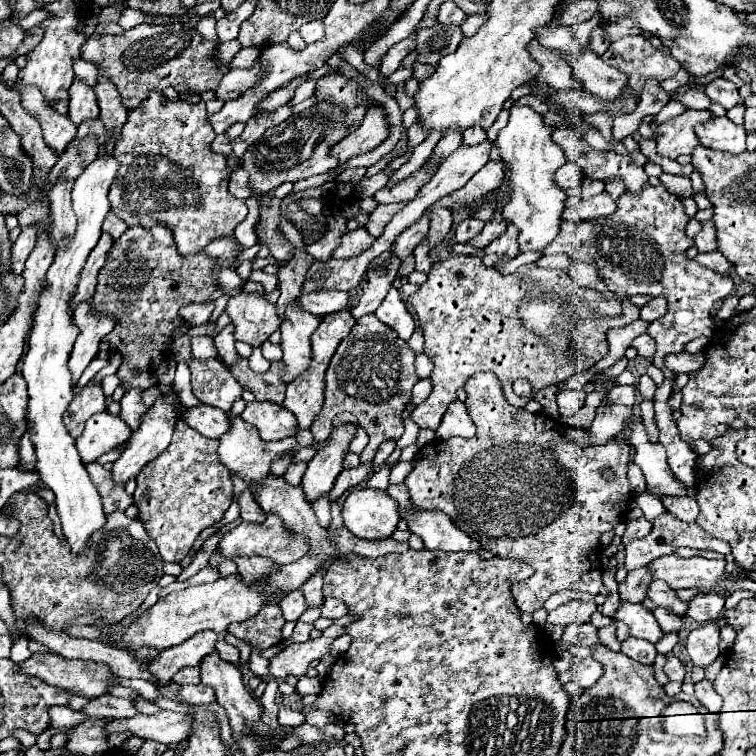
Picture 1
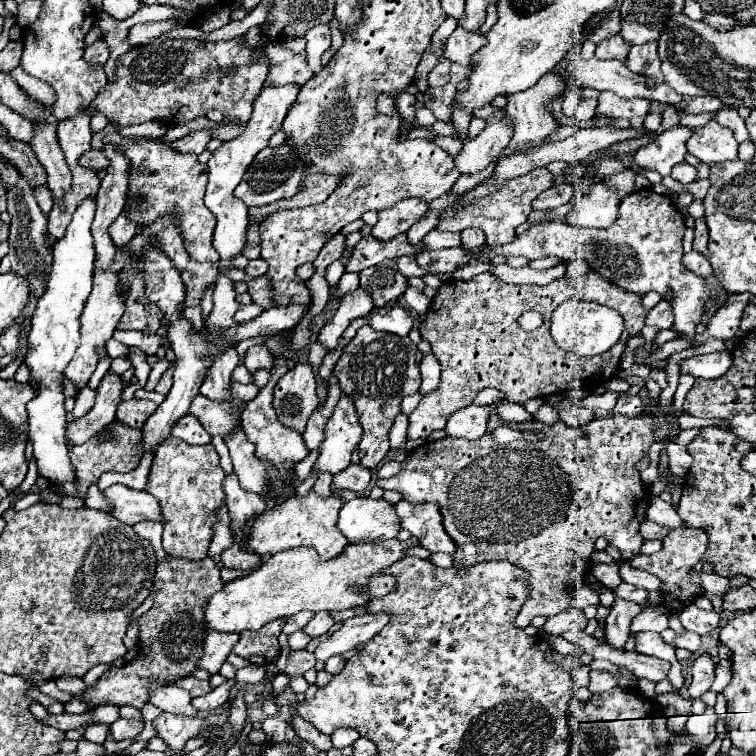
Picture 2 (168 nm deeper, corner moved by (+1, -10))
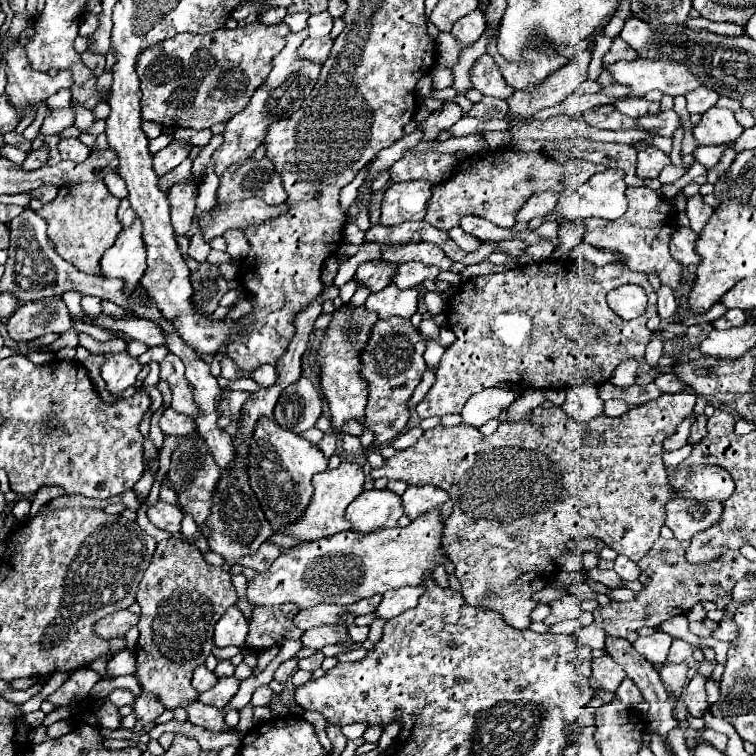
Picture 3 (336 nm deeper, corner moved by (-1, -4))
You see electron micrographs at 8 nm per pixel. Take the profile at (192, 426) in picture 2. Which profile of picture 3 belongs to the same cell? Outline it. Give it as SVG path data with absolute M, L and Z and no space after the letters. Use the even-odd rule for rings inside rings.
M168 408L160 418L160 430L164 434L184 434L186 436L186 434L192 434L194 430L198 430L198 426L196 426L194 418Z

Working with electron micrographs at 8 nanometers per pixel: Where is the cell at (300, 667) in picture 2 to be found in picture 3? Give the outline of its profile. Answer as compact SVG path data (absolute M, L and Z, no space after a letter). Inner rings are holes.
M290 658L290 660L282 662L282 664L278 666L276 674L274 674L274 680L278 680L278 682L286 682L286 680L292 676L292 672L296 670L296 666L298 666L298 658Z

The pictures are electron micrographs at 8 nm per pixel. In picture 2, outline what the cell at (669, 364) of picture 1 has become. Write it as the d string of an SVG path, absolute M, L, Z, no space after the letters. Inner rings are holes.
M726 350L694 356L680 362L680 368L692 374L694 378L716 378L728 372L730 366L732 366L732 352L726 352Z

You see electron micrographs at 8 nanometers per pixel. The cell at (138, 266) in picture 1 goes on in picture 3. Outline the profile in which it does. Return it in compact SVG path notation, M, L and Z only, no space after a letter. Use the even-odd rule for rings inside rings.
M184 182L174 184L168 190L168 198L172 204L172 224L178 236L186 236L192 226L192 218L196 210L196 196L198 196L198 188Z

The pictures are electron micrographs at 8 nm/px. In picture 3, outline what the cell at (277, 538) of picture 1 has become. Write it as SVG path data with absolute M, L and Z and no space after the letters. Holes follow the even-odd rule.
M342 462L334 470L326 470L326 472L316 474L312 484L314 484L314 494L312 494L308 508L304 510L304 514L296 522L282 526L278 530L280 534L300 538L300 540L318 540L318 538L330 538L330 536L350 528L350 522L344 520L344 510L354 500L354 496L358 496L362 492L362 484L364 484L362 468L356 462Z

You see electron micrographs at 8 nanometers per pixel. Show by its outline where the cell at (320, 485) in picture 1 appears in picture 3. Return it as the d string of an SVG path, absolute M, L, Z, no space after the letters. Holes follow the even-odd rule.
M344 304L342 308L334 310L332 322L326 330L326 336L320 344L318 352L318 368L320 368L320 390L324 398L328 400L330 406L330 424L334 434L342 434L342 426L348 420L360 420L364 416L366 400L368 400L368 386L366 380L360 376L360 362L358 362L358 352L368 340L368 334L378 320L376 314L370 314L364 306L352 308Z

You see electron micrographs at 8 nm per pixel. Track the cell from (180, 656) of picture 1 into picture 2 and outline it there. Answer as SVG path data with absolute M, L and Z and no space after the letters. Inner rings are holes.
M208 632L204 640L204 656L200 658L200 668L208 670L210 674L216 674L220 666L226 662L228 654L232 652L234 644L238 642L240 634L230 632Z

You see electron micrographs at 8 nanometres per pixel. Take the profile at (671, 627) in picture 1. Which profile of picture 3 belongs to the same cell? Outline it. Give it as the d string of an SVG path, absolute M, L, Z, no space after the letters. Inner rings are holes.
M726 618L718 624L718 628L714 630L714 638L716 640L722 640L722 642L732 642L738 634L738 626L734 626L734 620L732 618Z

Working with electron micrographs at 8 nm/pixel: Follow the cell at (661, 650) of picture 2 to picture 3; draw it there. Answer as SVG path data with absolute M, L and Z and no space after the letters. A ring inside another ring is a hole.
M656 630L654 634L650 636L640 636L636 642L634 642L634 648L652 664L656 662L666 662L666 656L668 656L668 648L672 644L672 636L666 634L666 632L660 632Z

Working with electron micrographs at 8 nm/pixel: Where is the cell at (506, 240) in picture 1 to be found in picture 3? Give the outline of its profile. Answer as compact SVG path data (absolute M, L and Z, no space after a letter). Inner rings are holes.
M502 146L496 150L486 150L482 154L476 154L468 160L464 160L454 178L450 178L450 182L442 182L438 186L432 186L432 198L428 202L428 212L426 212L426 222L436 226L438 230L450 230L452 226L460 226L460 220L468 214L472 216L480 216L484 220L490 220L492 224L500 226L500 228L512 228L516 222L516 214L520 212L522 204L526 202L526 198L530 198L532 194L540 192L540 190L554 190L554 192L564 192L568 186L578 186L584 184L592 174L606 170L602 164L594 164L588 160L580 160L580 158L572 158L568 160L568 164L554 164L544 152L516 152L512 146Z

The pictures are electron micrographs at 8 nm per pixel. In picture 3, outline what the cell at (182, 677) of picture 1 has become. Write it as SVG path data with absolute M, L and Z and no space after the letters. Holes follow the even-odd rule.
M198 666L194 670L194 678L192 678L192 686L198 690L198 692L206 692L210 688L214 688L218 682L218 678L214 676L214 672L210 672L206 666Z

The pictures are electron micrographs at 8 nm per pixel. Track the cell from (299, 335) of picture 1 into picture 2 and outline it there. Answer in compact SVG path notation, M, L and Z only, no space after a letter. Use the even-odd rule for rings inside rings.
M300 358L296 368L286 372L286 376L278 380L274 388L272 408L276 410L282 426L300 434L304 432L310 414L318 408L314 372L306 358Z

